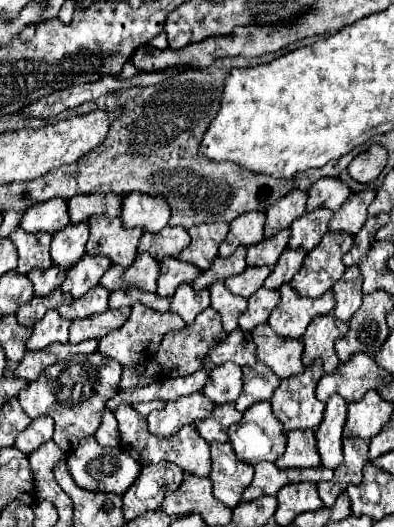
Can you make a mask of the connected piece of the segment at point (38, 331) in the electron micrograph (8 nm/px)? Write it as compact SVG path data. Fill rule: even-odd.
M55 309L47 311L41 321L33 325L33 335L27 341L27 349L45 349L51 343L67 343L67 329L71 321L61 317Z

